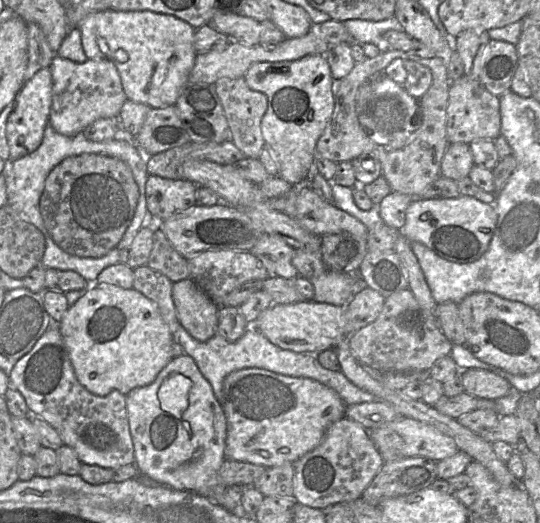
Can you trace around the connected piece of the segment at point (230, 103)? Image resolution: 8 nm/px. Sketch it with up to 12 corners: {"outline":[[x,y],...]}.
{"outline":[[244,77],[214,87],[230,140],[247,158],[265,146],[266,95]]}

